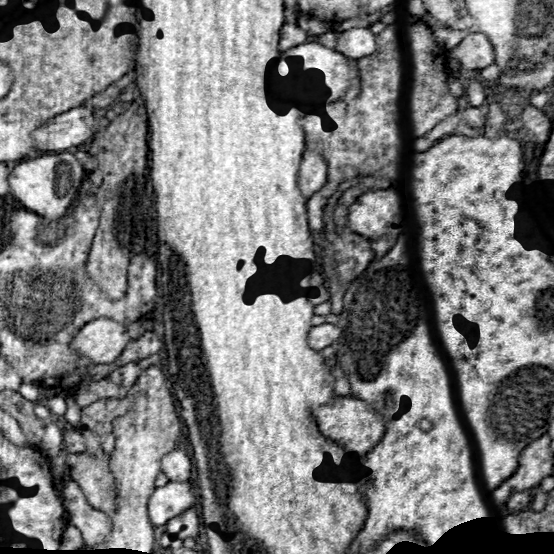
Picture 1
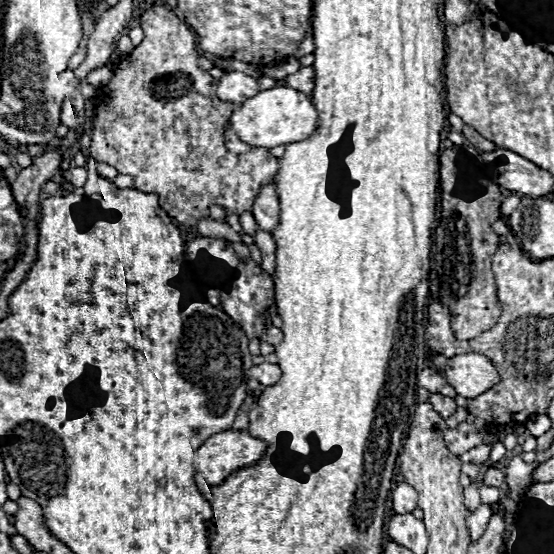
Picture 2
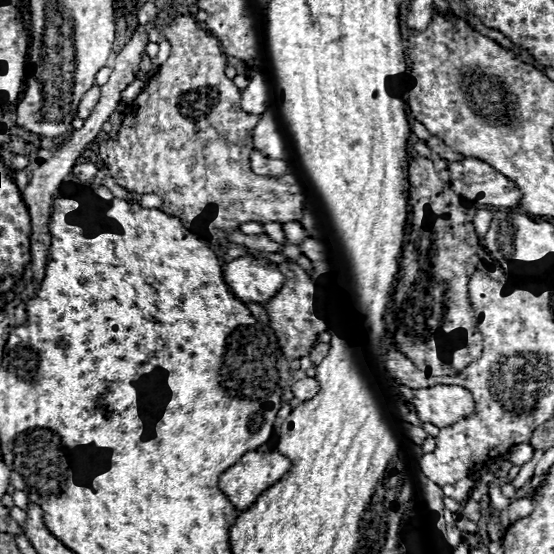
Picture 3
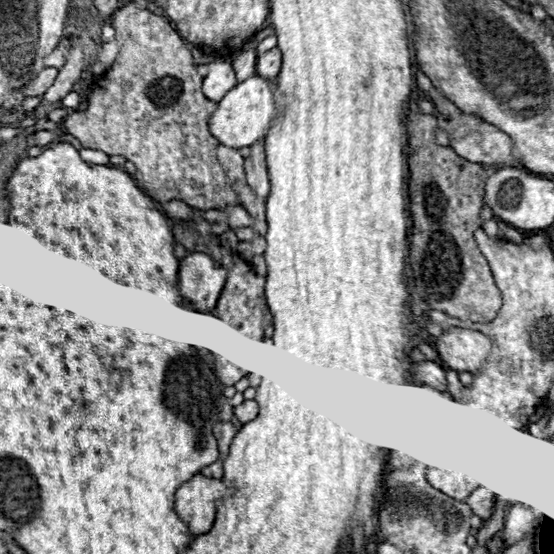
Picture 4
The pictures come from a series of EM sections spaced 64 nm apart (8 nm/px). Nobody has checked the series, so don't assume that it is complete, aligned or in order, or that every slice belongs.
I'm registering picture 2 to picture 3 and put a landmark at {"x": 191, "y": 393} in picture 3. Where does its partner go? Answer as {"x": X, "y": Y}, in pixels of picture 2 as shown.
{"x": 157, "y": 397}

